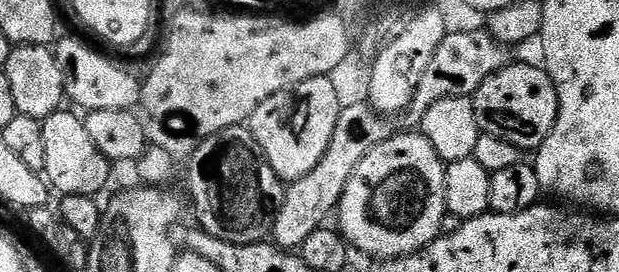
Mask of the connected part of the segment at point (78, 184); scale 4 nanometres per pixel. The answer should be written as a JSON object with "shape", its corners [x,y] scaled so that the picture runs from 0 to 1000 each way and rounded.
{"shape":[[[97,408],[79,423],[69,441],[73,482],[73,614],[69,636],[73,662],[84,699],[102,724],[111,717],[137,717],[153,724],[173,680],[179,651],[181,596],[174,592],[157,537],[144,482],[137,482],[134,430],[126,412],[108,415]]]}

